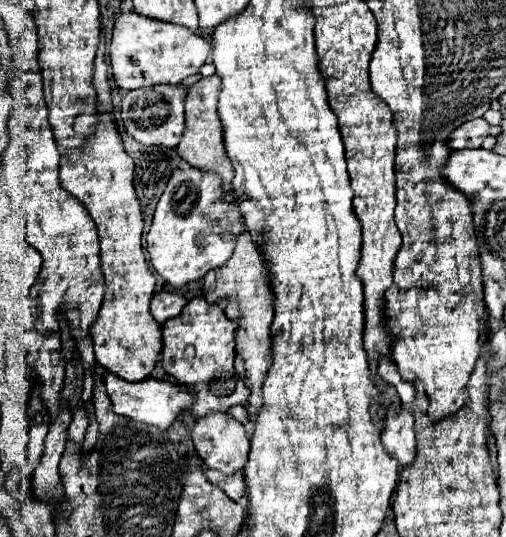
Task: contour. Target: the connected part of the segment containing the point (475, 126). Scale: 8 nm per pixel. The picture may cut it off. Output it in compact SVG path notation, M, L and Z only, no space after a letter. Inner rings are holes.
M476 118L470 122L464 122L448 136L450 148L480 148L482 140L488 136L490 124L484 118Z

